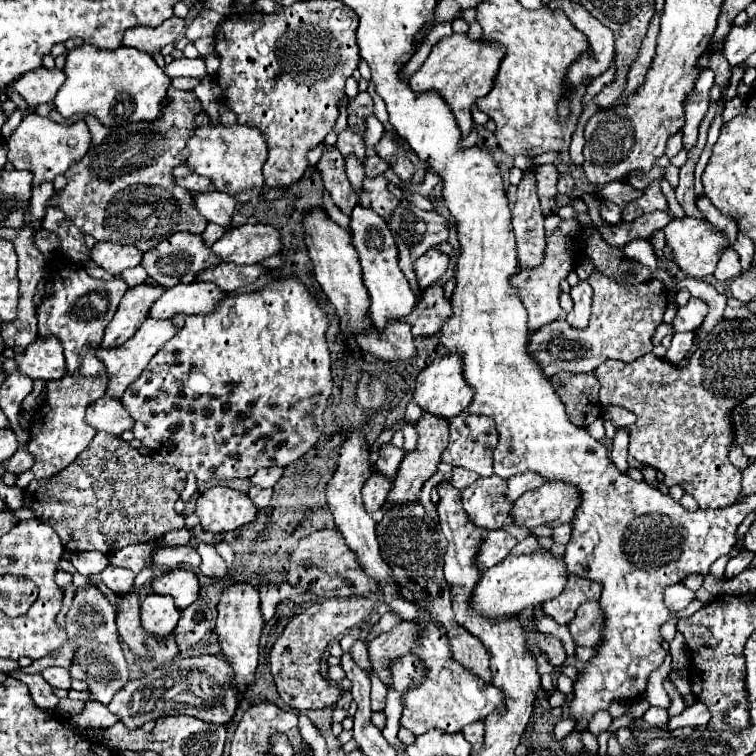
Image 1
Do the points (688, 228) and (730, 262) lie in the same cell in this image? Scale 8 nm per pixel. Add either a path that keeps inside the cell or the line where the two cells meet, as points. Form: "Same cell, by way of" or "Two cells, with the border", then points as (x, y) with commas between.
Two cells, with the border (713, 275), (714, 271), (716, 270), (718, 261), (720, 260), (720, 255), (722, 254), (722, 251), (724, 251), (724, 249), (727, 249), (730, 246)

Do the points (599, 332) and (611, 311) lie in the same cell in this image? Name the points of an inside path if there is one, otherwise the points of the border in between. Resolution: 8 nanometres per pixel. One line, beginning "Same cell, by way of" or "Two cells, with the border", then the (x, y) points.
Same cell, by way of (610, 330)

